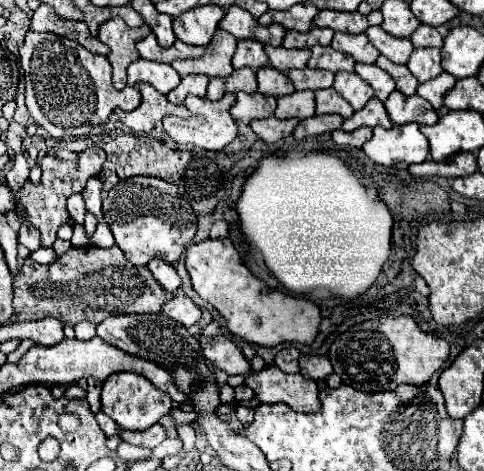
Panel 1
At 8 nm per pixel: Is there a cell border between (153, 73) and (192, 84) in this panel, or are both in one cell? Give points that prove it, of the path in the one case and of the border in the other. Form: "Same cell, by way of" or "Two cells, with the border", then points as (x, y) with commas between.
Two cells, with the border (166, 95), (168, 94), (168, 92), (174, 90), (174, 88), (176, 88), (178, 84), (180, 84), (181, 77)

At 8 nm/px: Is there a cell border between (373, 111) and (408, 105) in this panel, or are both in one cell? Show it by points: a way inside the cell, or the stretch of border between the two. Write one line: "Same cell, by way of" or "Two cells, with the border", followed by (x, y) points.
Two cells, with the border (384, 103), (388, 116), (395, 125)

